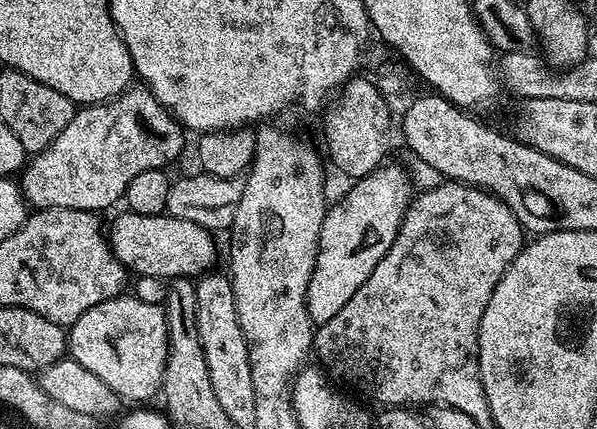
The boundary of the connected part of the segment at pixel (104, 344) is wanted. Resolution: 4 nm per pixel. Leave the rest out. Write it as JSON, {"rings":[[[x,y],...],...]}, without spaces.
{"rings":[[[120,295],[89,307],[69,327],[69,357],[93,371],[97,379],[109,383],[124,402],[150,402],[147,400],[163,388],[167,362],[167,316],[162,305],[141,303],[133,295]]]}

